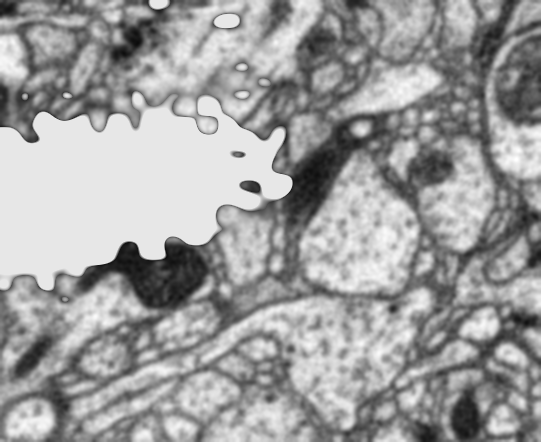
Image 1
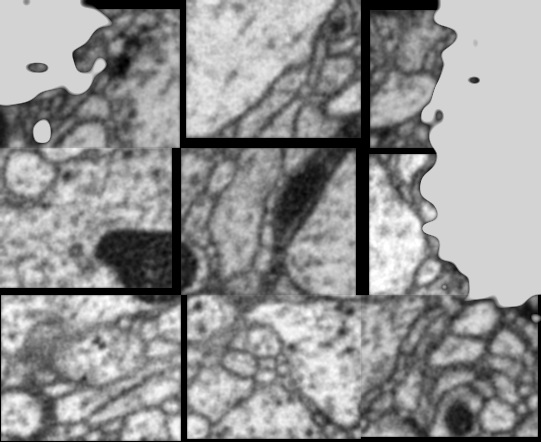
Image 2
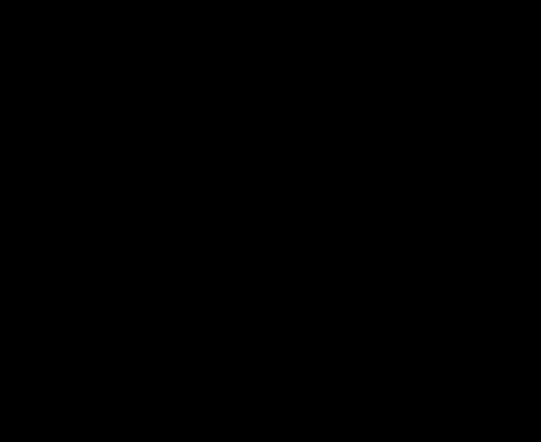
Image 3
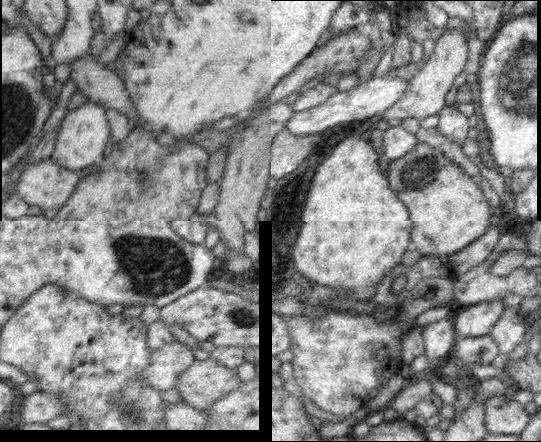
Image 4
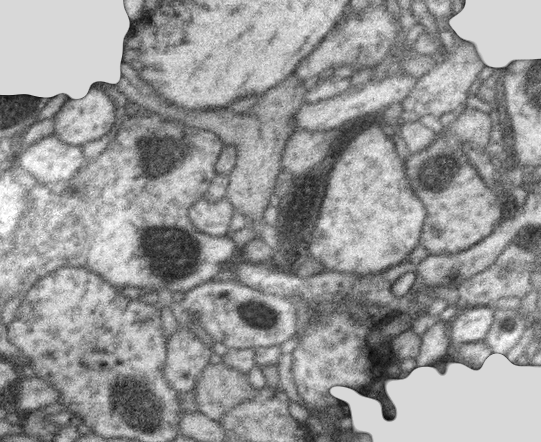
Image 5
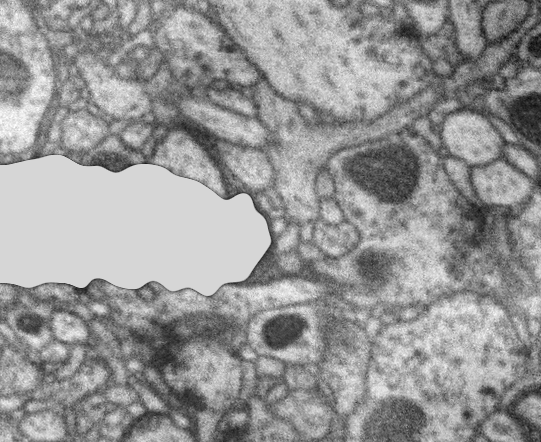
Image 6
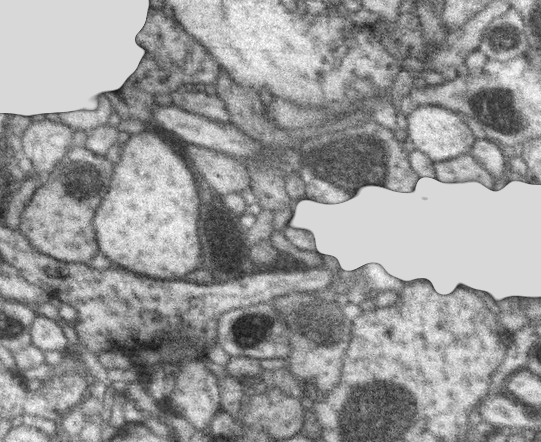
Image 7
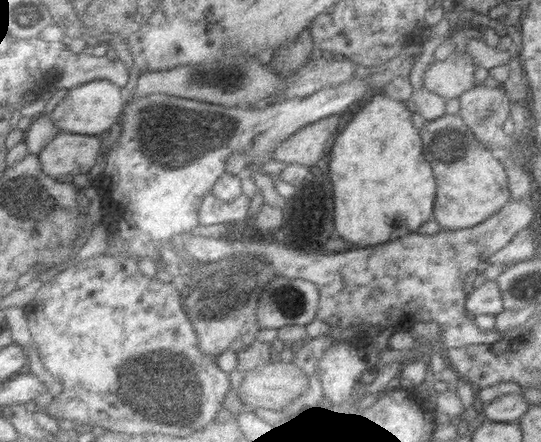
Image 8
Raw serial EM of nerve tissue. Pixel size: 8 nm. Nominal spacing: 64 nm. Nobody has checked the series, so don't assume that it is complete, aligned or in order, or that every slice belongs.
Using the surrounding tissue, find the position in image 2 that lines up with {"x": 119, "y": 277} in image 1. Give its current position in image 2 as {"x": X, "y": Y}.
{"x": 108, "y": 269}

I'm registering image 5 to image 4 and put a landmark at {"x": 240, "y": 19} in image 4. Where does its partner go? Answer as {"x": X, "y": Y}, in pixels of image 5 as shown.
{"x": 259, "y": 1}

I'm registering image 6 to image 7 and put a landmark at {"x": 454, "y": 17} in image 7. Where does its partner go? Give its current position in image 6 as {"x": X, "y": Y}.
{"x": 491, "y": 26}

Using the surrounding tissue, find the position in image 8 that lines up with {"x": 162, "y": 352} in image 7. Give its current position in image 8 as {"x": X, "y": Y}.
{"x": 373, "y": 319}

